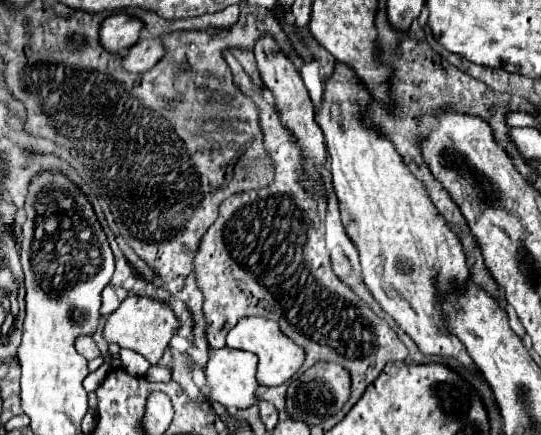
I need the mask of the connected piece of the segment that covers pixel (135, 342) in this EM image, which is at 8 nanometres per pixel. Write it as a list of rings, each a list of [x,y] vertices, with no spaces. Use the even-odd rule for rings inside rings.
[[[129,294],[123,304],[107,318],[105,322],[105,330],[103,336],[107,338],[107,342],[115,342],[121,348],[129,348],[135,350],[139,354],[143,354],[151,364],[157,364],[163,356],[163,352],[167,350],[171,338],[177,334],[179,330],[179,320],[173,314],[173,310],[161,302],[161,300],[153,300],[147,296],[135,296]]]

